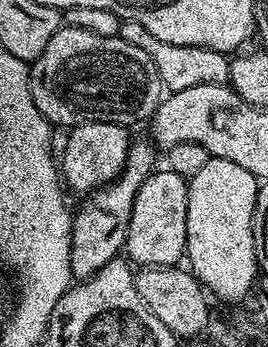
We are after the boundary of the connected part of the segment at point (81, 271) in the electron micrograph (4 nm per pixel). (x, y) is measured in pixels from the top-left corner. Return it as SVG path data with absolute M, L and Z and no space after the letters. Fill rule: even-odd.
M136 139L129 146L125 166L118 178L92 191L84 199L88 200L80 206L79 212L77 208L71 222L71 270L76 277L91 276L124 251L137 190L141 190L141 182L145 182L145 178L149 178L149 174L157 168L155 152L156 145L150 139Z

